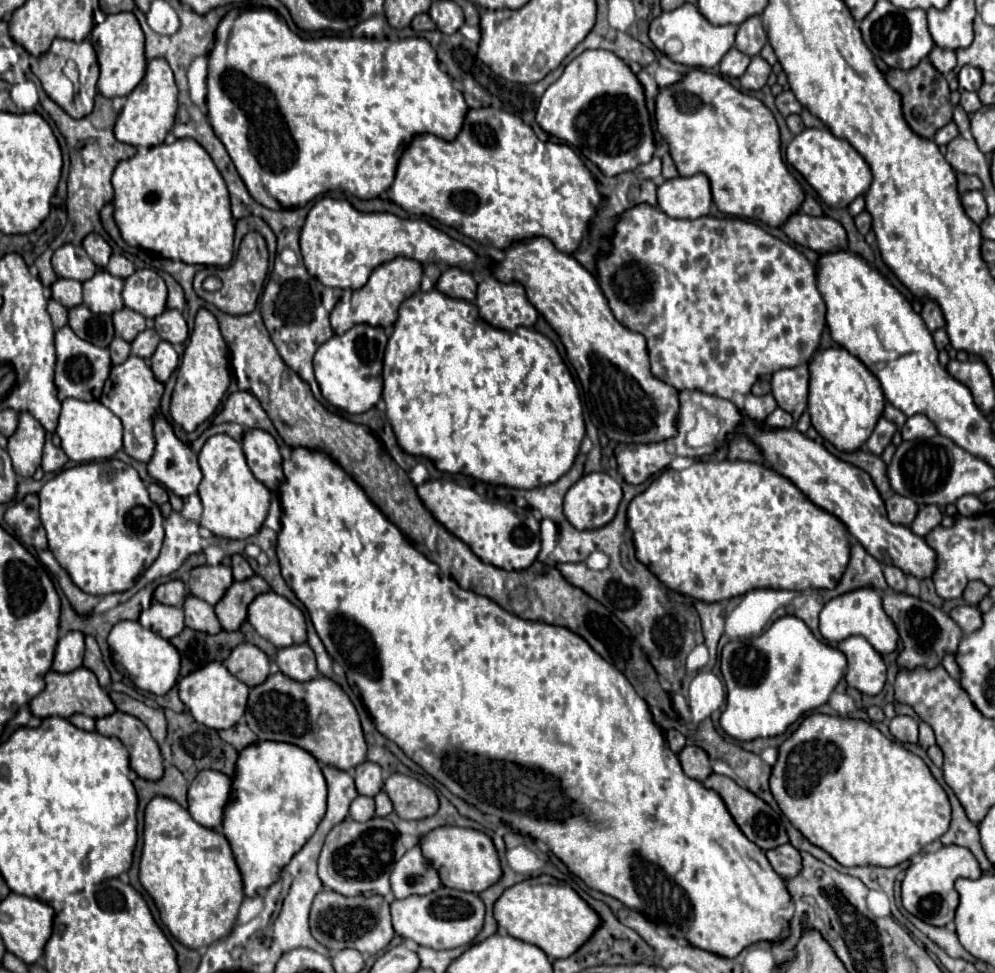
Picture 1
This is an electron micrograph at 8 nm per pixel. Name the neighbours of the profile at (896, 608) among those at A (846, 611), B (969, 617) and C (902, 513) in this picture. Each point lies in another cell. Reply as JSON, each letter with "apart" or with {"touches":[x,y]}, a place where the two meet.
{"A":{"touches":[890,619]},"B":{"touches":[956,623]},"C":"apart"}

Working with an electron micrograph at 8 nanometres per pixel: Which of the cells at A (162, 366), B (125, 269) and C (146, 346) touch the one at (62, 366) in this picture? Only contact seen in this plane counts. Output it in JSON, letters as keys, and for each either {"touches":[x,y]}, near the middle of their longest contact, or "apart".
{"A":"apart","B":"apart","C":"apart"}

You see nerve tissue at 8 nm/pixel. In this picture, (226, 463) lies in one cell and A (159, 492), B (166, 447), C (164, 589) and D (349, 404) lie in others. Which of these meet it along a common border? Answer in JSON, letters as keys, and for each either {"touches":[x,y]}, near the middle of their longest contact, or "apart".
{"A":"apart","B":{"touches":[200,471]},"C":"apart","D":"apart"}

